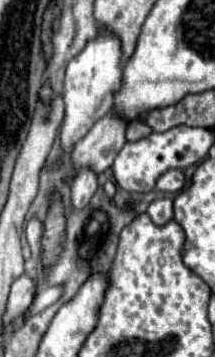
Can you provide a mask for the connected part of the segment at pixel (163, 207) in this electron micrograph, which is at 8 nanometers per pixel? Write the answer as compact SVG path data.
M156 199L150 203L148 211L146 211L152 219L154 225L166 225L168 221L172 221L172 199Z

